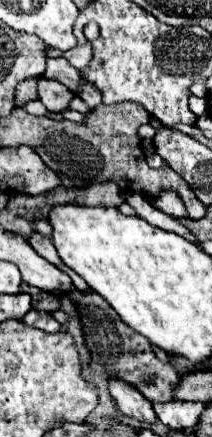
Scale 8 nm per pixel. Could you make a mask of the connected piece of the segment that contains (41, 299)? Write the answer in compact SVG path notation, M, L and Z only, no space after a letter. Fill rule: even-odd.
M25 282L21 284L21 292L31 294L31 298L33 298L33 308L35 308L35 310L55 312L55 310L59 310L59 306L61 306L61 300L59 300L55 294L43 292L43 290L39 290L39 288L35 288L35 286L29 286L29 284L25 284Z

